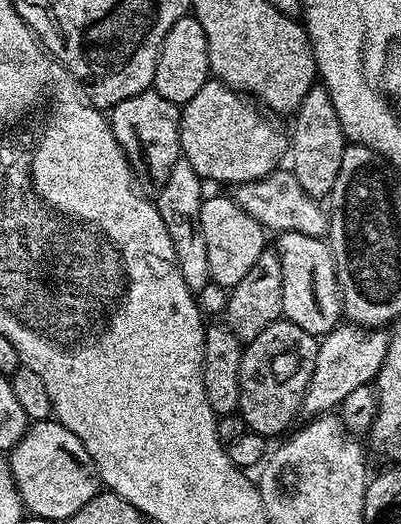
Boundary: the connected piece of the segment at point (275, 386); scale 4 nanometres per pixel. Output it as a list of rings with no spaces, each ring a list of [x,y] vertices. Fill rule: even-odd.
[[[279,319],[264,327],[264,331],[243,348],[238,413],[249,432],[273,439],[277,433],[285,434],[295,424],[293,421],[299,420],[304,391],[316,367],[319,344],[319,338],[296,327],[296,323]]]

